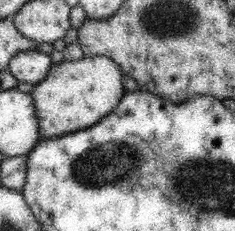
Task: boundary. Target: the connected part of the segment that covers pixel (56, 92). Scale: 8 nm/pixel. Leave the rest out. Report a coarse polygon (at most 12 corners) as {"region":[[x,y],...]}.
{"region":[[108,57],[53,63],[31,97],[41,140],[81,131],[125,93]]}

